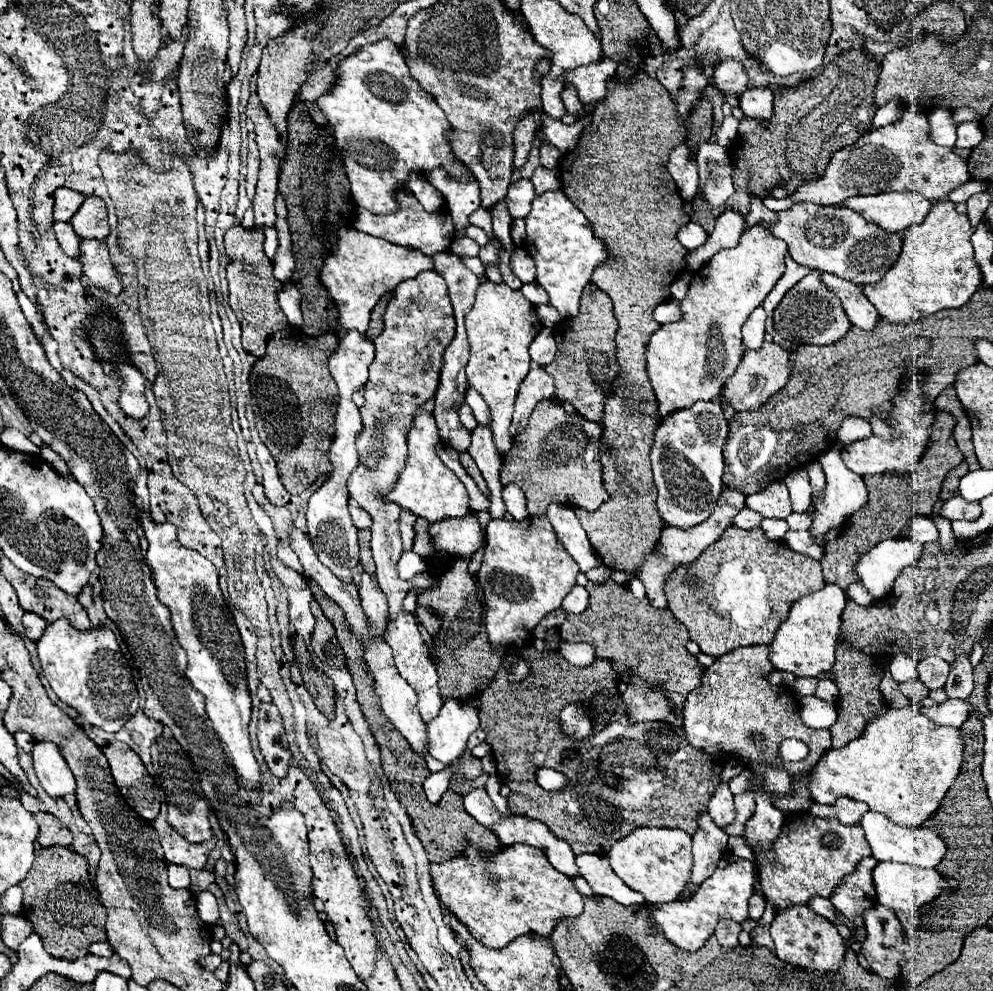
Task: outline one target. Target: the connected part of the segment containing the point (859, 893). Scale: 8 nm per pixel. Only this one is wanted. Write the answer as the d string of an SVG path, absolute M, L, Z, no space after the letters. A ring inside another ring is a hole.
M866 857L830 897L836 911L854 925L854 941L864 941L864 911L876 905L876 893L872 885L872 869L876 863L878 861L874 857Z

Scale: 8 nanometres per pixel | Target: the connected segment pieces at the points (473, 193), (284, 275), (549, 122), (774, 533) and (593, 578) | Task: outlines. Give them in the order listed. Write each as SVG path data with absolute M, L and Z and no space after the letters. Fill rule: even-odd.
M434 167L430 173L426 173L426 179L446 199L446 207L454 219L454 225L456 225L456 235L462 237L464 229L468 225L470 213L480 207L480 185L478 185L478 181L476 179L456 181L454 177L448 175L448 171L444 167Z
M278 217L274 223L276 231L278 231L278 253L274 255L272 263L274 263L274 275L286 283L290 281L292 269L294 269L294 255L292 255L292 243L290 243L290 231L288 231L288 223L284 217Z
M546 113L542 115L542 133L548 137L548 143L558 147L562 153L572 151L576 147L576 141L578 141L584 125L586 123L582 123L582 121L576 121L574 125L564 125L562 121L548 117Z
M762 519L760 527L764 529L766 535L770 535L770 539L782 539L784 533L788 531L788 523L780 519Z
M604 564L592 568L586 573L586 577L593 583L602 583L610 578L612 570Z

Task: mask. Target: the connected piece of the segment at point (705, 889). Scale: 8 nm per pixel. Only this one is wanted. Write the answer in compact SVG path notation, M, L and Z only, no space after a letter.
M726 853L720 859L718 869L712 873L700 889L684 901L674 901L674 903L664 903L664 905L654 905L646 903L650 923L664 935L666 941L670 941L674 947L682 951L698 951L700 947L706 945L710 935L714 933L716 925L722 919L732 919L736 923L744 923L748 919L748 899L754 893L754 865L752 861L740 859L732 853Z

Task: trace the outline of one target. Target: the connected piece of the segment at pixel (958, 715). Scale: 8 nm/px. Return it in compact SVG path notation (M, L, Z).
M948 699L942 705L924 709L924 713L940 725L962 725L974 711L976 707L970 705L968 701L952 701L952 699Z

